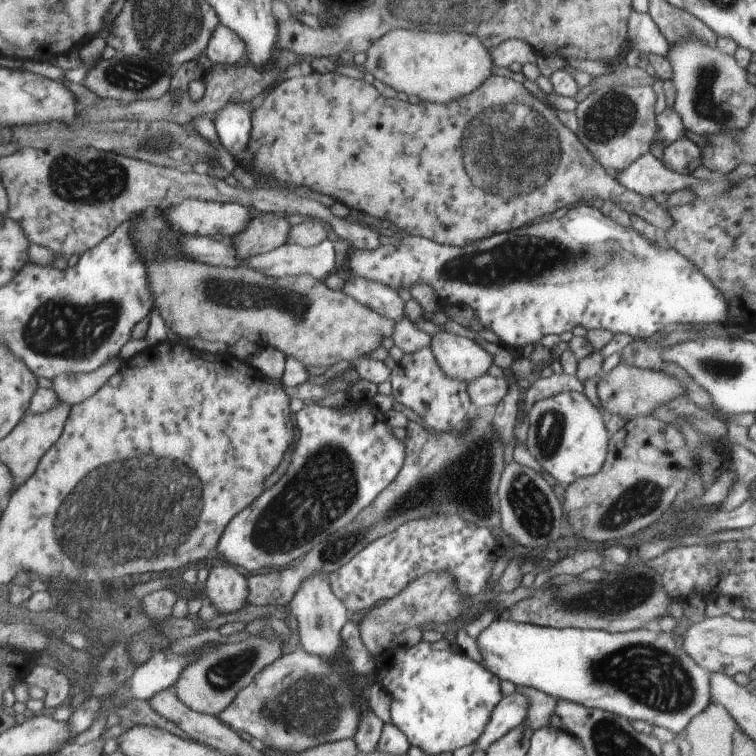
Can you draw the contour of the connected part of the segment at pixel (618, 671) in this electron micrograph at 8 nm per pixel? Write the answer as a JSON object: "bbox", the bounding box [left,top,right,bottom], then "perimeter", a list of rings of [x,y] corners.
{"bbox":[475,618,709,736],"perimeter":[[[495,618],[489,622],[489,626],[485,626],[479,636],[475,636],[475,646],[483,658],[481,665],[486,667],[491,674],[494,674],[499,680],[507,680],[515,686],[524,688],[534,688],[535,690],[544,692],[553,698],[561,700],[569,700],[577,704],[589,707],[591,709],[599,709],[609,714],[615,714],[615,716],[621,716],[625,718],[627,722],[641,720],[653,727],[666,728],[673,734],[681,736],[682,730],[690,724],[695,716],[702,712],[706,708],[707,702],[709,702],[709,694],[707,694],[707,672],[705,669],[697,668],[697,663],[685,653],[685,716],[683,716],[683,696],[681,696],[681,680],[683,680],[683,652],[681,648],[677,648],[675,644],[675,634],[672,633],[671,629],[664,628],[658,630],[657,627],[648,627],[645,629],[635,629],[634,631],[621,631],[621,632],[607,632],[603,630],[593,630],[593,628],[553,628],[553,627],[542,627],[537,625],[531,625],[527,623],[513,622],[511,619],[499,619]]]}

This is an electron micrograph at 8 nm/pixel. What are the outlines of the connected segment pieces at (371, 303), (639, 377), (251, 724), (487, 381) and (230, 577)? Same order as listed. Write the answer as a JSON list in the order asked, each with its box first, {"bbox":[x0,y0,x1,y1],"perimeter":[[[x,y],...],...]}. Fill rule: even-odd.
[{"bbox":[341,275,403,322],"perimeter":[[[348,275],[345,277],[341,290],[345,296],[355,298],[359,304],[377,312],[378,315],[395,322],[403,319],[403,300],[395,290],[391,288],[387,290],[385,284],[377,284],[377,282],[369,282],[369,280]]]},{"bbox":[596,363,687,422],"perimeter":[[[617,363],[609,372],[601,372],[597,378],[596,394],[599,410],[610,416],[621,416],[625,422],[635,416],[650,416],[660,406],[668,405],[677,397],[687,398],[679,380],[662,371],[642,369],[633,364]]]},{"bbox":[218,621,375,754],"perimeter":[[[347,621],[339,630],[341,648],[335,664],[327,664],[316,655],[309,654],[301,648],[281,655],[279,660],[266,666],[247,688],[239,692],[237,698],[218,716],[227,726],[239,734],[250,734],[261,738],[265,749],[277,750],[279,754],[297,754],[314,746],[352,739],[358,729],[359,706],[355,706],[355,694],[349,684],[349,674],[367,676],[369,682],[375,670],[375,657],[363,646],[357,623]]]},{"bbox":[467,374,507,409],"perimeter":[[[483,374],[477,380],[467,383],[467,396],[474,409],[495,406],[505,394],[507,394],[507,382],[503,377]]]},{"bbox":[205,566,250,614],"perimeter":[[[213,566],[205,583],[206,598],[220,614],[237,612],[249,600],[250,585],[235,566]]]}]

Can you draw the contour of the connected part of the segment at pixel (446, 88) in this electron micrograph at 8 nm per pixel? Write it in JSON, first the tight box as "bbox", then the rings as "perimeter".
{"bbox":[364,26,491,104],"perimeter":[[[417,26],[413,29],[393,28],[380,36],[366,48],[364,62],[365,72],[368,72],[384,85],[407,96],[416,96],[426,103],[447,104],[457,98],[471,94],[477,90],[491,74],[491,56],[485,54],[485,48],[479,44],[475,35],[461,32],[429,32]]]}

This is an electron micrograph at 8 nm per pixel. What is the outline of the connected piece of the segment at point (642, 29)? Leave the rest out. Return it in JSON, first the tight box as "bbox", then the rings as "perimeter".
{"bbox":[626,10,667,57],"perimeter":[[[629,10],[626,32],[631,48],[636,49],[639,53],[644,55],[657,54],[658,56],[667,57],[667,41],[657,30],[647,12],[638,13],[634,10]]]}

